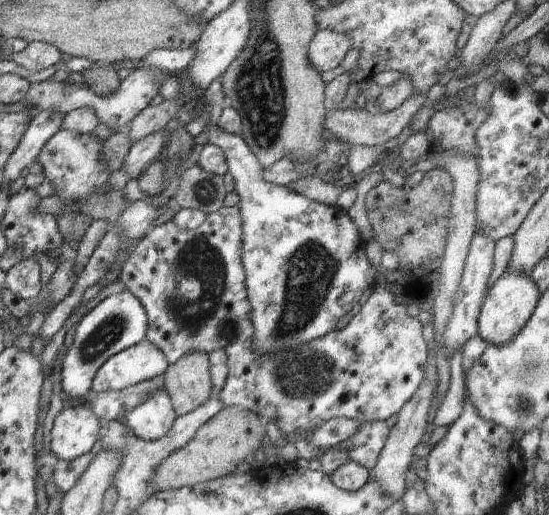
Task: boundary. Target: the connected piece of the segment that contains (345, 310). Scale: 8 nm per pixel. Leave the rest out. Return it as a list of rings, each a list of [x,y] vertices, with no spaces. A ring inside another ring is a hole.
[[[207,125],[203,131],[207,132],[208,143],[213,143],[224,152],[228,172],[233,176],[240,196],[243,233],[241,260],[246,272],[246,289],[256,332],[254,353],[275,354],[291,346],[324,337],[337,329],[337,322],[349,314],[363,292],[375,284],[376,269],[365,257],[366,242],[361,240],[356,225],[337,204],[331,206],[318,203],[286,186],[266,181],[264,168],[240,134],[229,134],[216,126],[207,128]]]

